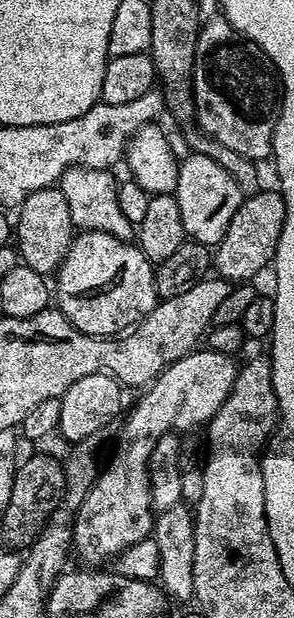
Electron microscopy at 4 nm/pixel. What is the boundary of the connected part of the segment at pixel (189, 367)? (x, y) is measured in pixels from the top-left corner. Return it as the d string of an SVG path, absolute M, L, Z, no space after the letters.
M196 350L173 362L157 379L151 381L142 393L144 396L140 398L139 405L128 418L111 461L109 456L75 516L73 548L87 563L84 565L102 565L99 564L102 560L110 561L129 546L152 535L153 509L147 463L149 454L153 454L153 446L157 446L159 439L176 427L174 424L179 416L195 416L199 408L220 408L227 400L239 370L236 357L210 350Z

